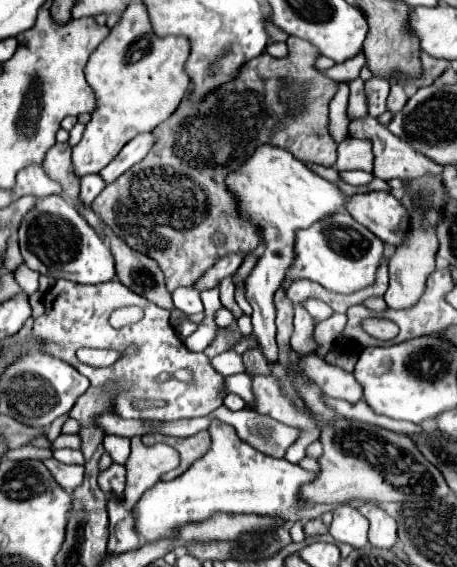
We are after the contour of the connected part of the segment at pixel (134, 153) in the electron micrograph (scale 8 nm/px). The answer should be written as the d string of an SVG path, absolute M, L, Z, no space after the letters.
M139 134L139 136L133 138L129 144L125 144L123 150L99 172L99 176L103 178L103 182L105 182L105 184L115 182L115 180L117 180L121 174L125 174L131 166L135 166L139 160L143 160L153 142L155 142L155 138L153 138L151 134Z

